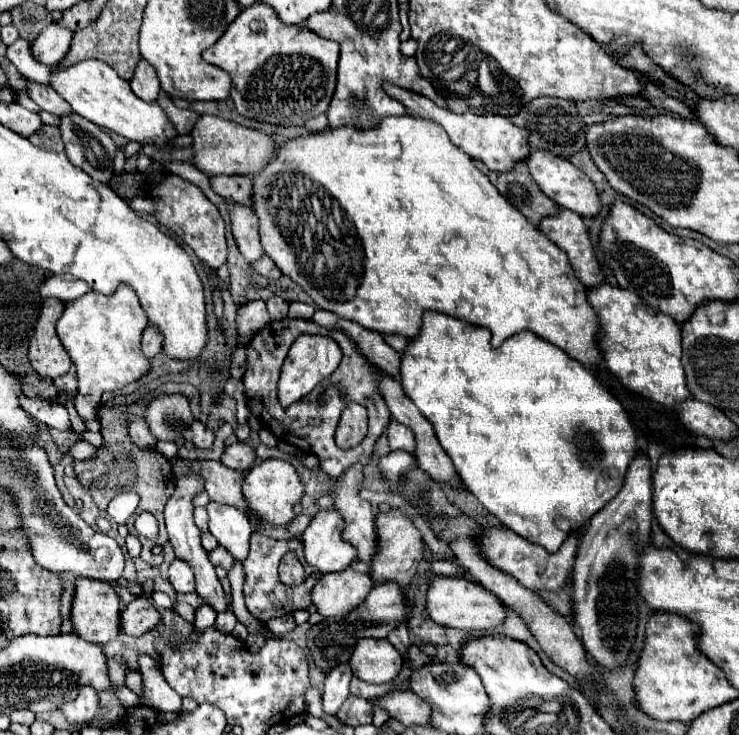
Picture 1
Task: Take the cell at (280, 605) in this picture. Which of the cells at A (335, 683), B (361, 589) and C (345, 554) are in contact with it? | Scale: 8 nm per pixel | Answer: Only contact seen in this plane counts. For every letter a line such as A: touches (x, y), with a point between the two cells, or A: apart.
A: apart
B: touches (314, 586)
C: touches (302, 545)

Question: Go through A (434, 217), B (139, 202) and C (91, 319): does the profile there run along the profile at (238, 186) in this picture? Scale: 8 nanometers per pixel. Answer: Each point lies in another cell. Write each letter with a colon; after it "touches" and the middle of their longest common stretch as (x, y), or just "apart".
A: touches (251, 192)
B: apart
C: apart

